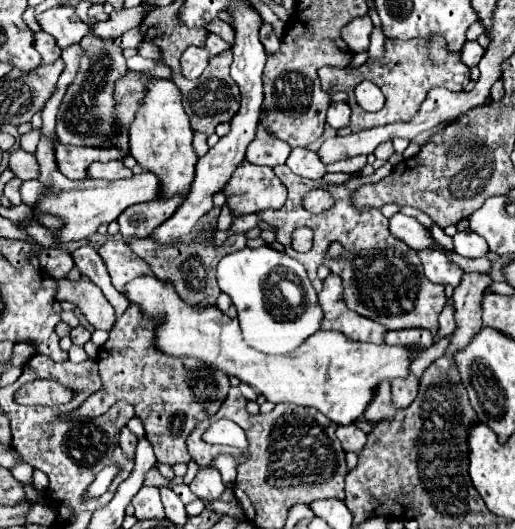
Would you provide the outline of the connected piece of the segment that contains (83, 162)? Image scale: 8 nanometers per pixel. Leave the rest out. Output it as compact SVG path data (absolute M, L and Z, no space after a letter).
M57 144L55 148L59 170L71 180L87 180L87 168L91 162L109 162L113 158L123 158L115 148L77 148Z

